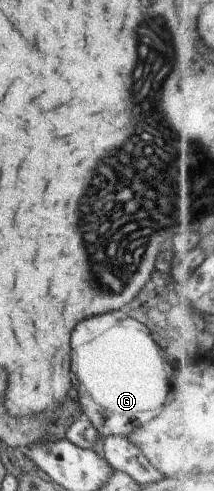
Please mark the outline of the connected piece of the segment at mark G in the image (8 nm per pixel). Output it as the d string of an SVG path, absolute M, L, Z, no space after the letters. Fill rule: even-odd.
M118 310L116 313L104 313L90 319L80 321L76 329L72 331L72 371L78 379L78 395L82 412L92 426L106 437L110 434L115 436L127 436L132 430L148 423L156 417L161 407L170 398L171 389L174 387L174 361L168 359L168 365L162 355L163 345L156 345L152 339L151 331L146 325L138 323L129 316L128 310Z

